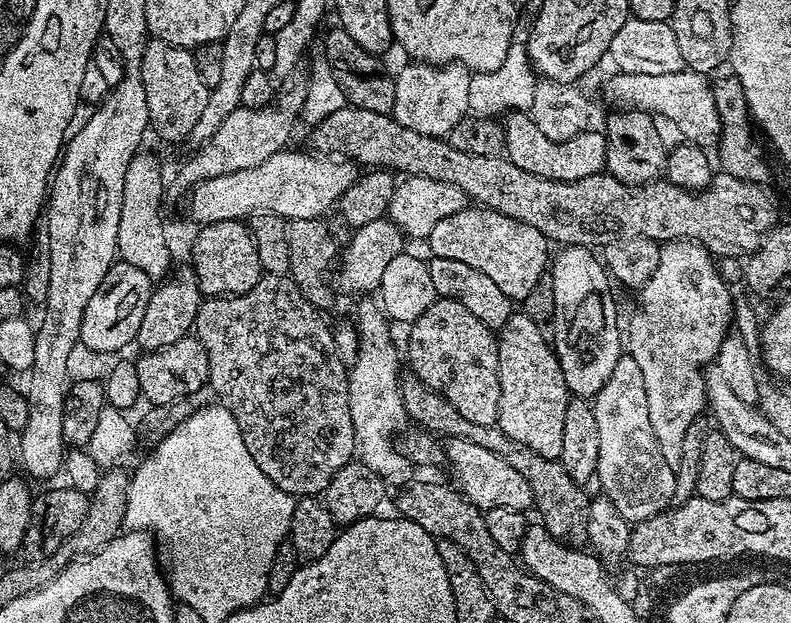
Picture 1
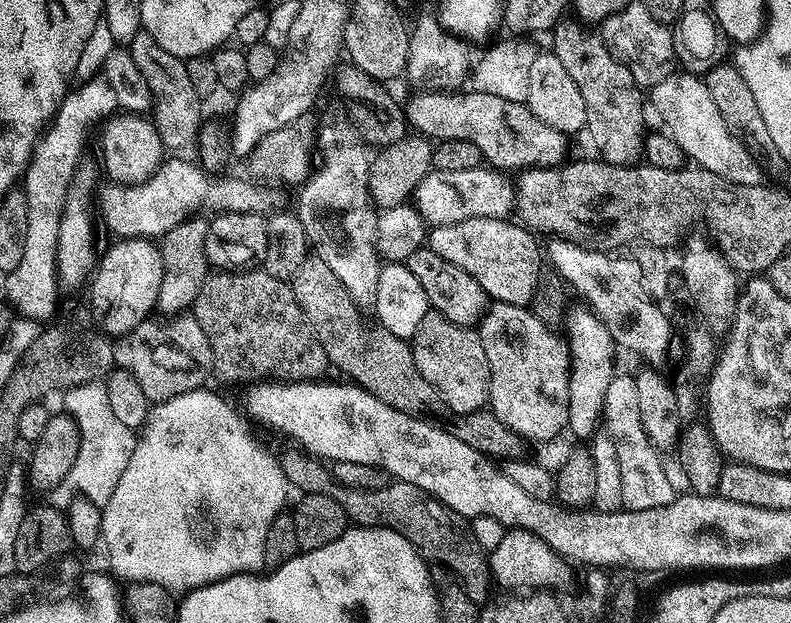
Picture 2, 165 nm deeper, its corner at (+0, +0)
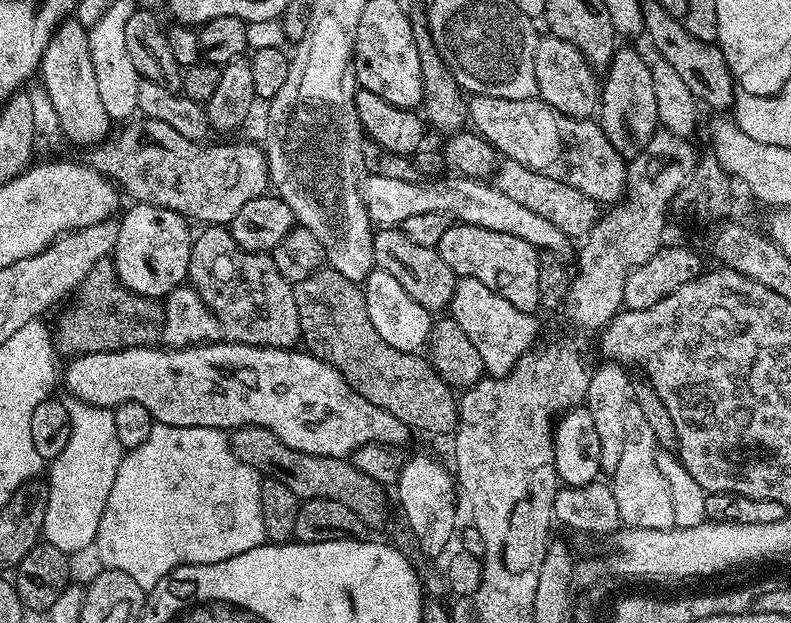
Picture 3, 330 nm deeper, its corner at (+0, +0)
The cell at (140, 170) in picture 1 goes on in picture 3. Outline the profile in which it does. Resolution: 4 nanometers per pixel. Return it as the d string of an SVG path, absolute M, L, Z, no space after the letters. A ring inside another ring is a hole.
M75 18L61 23L43 52L38 74L40 79L42 78L43 91L50 98L58 116L62 136L65 135L68 141L86 148L108 138L112 121L105 112L105 103L98 92L87 27Z

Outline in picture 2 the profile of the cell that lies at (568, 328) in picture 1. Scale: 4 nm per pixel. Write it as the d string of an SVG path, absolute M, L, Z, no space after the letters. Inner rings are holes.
M589 310L583 312L573 311L567 317L566 328L572 331L570 335L570 351L572 353L572 381L568 387L568 426L582 428L582 430L598 430L602 424L602 413L604 410L604 385L612 379L613 369L608 369L608 363L612 360L614 343L611 334L595 313Z

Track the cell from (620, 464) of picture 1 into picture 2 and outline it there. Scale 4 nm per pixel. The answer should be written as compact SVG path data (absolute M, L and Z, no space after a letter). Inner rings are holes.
M613 375L604 385L603 427L613 436L618 446L618 470L622 470L622 502L629 512L665 508L678 493L666 482L660 453L648 440L642 426L642 413L638 411L636 376Z

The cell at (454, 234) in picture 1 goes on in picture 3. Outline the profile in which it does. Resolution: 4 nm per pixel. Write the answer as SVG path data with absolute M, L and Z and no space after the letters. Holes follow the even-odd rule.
M459 222L449 223L446 234L436 243L436 252L450 266L457 276L478 278L490 286L506 302L518 306L518 310L535 313L540 308L538 298L538 262L541 253L530 242L514 238L511 234L502 234L498 230L486 230L482 226L470 226Z

